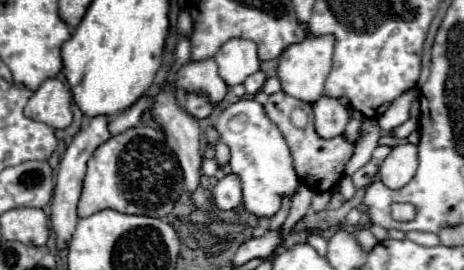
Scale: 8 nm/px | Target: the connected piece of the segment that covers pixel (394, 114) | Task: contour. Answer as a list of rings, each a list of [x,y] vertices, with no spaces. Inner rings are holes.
[[[398,97],[388,107],[386,112],[377,119],[379,126],[390,131],[400,125],[403,125],[409,119],[409,109],[417,97]]]

